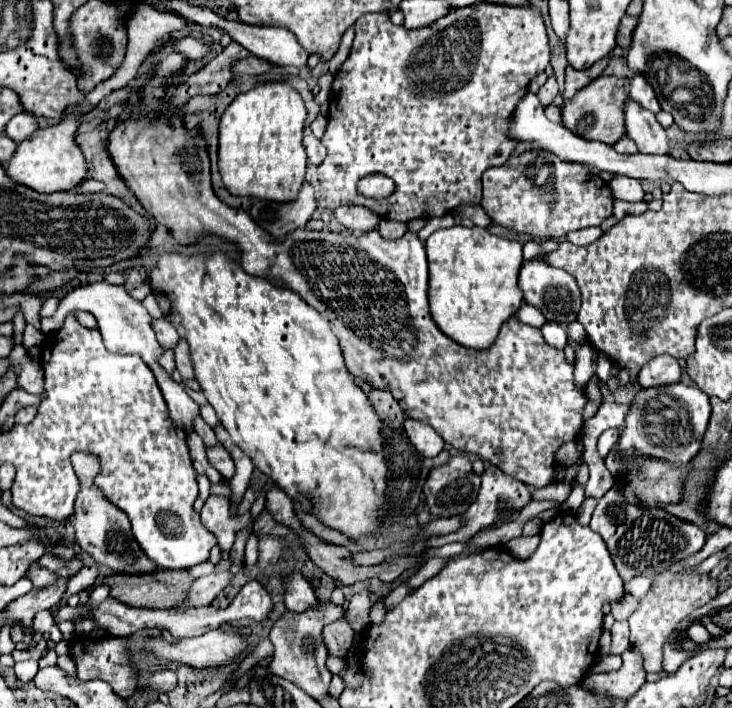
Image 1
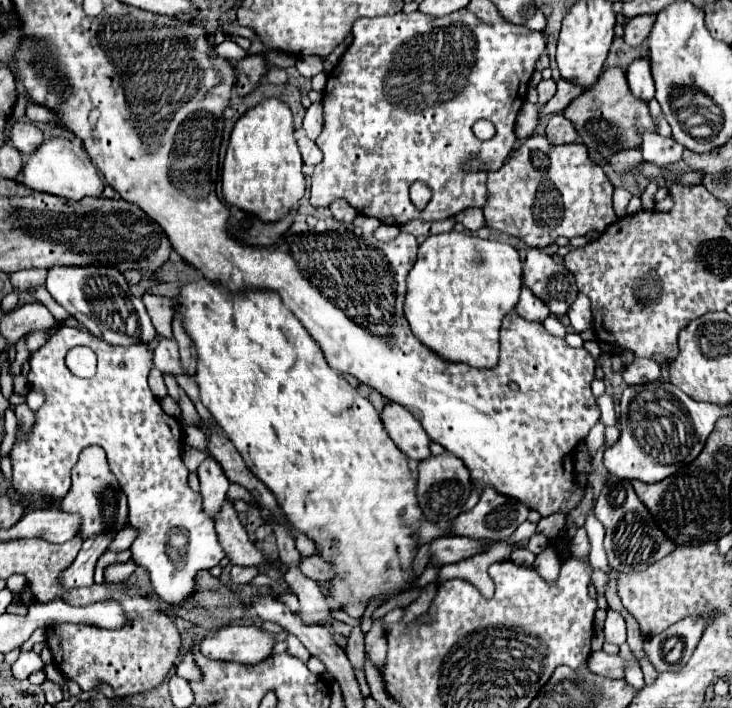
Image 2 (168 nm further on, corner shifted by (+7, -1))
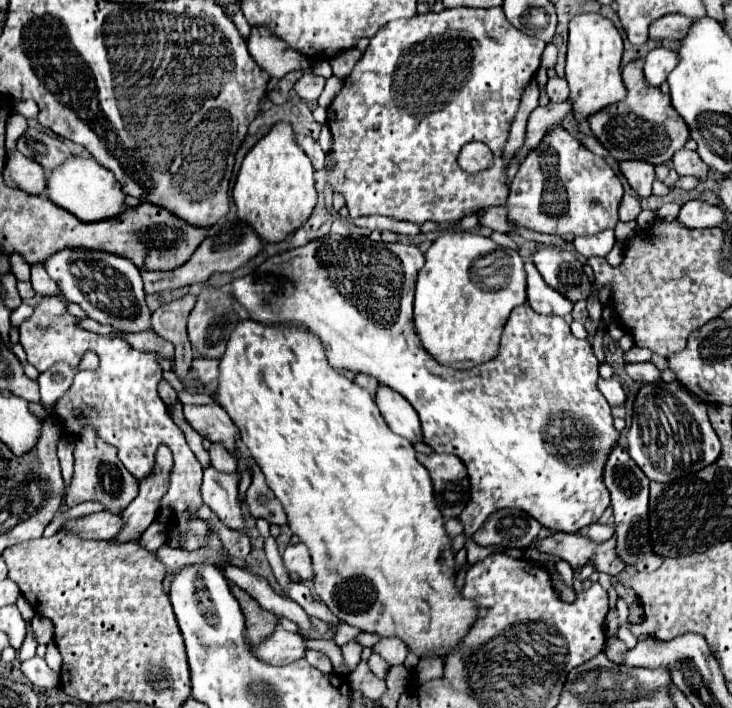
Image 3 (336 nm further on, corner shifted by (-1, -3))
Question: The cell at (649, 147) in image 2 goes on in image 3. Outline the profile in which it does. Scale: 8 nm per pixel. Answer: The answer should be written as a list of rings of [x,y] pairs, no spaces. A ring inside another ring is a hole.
[[[681,149],[675,153],[673,167],[679,175],[693,175],[699,181],[707,181],[711,177],[711,169],[701,161],[701,157],[697,157],[695,151],[689,149]]]

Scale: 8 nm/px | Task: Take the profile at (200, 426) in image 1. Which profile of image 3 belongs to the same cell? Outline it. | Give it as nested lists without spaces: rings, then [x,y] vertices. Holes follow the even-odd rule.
[[[185,295],[179,301],[173,301],[169,305],[159,307],[153,315],[151,315],[151,329],[171,341],[175,345],[175,375],[181,379],[187,375],[189,365],[193,361],[193,347],[187,339],[187,317],[195,305],[197,297],[195,295]]]

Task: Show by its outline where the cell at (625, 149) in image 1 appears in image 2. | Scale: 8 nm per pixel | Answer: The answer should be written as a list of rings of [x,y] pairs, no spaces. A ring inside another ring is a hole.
[[[637,149],[617,151],[617,153],[609,159],[609,163],[613,165],[613,169],[615,169],[617,173],[627,173],[627,171],[631,171],[635,165],[639,165],[641,161],[643,161],[643,157],[641,157],[641,151],[637,151]]]

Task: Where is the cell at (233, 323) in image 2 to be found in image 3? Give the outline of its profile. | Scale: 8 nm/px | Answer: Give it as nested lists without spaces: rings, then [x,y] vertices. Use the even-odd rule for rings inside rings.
[[[241,321],[235,331],[231,333],[231,339],[227,343],[227,351],[221,357],[221,375],[219,375],[219,389],[217,389],[217,403],[229,413],[233,423],[239,427],[241,439],[251,451],[253,459],[261,467],[269,489],[275,493],[275,497],[283,503],[283,509],[287,513],[287,525],[289,529],[309,547],[311,559],[313,559],[313,585],[319,599],[331,609],[333,615],[339,617],[339,621],[357,627],[365,633],[375,633],[379,637],[399,637],[411,653],[415,653],[419,659],[423,657],[441,657],[445,659],[445,653],[449,649],[457,649],[461,643],[461,637],[469,633],[469,625],[477,621],[477,605],[473,601],[467,601],[461,597],[461,591],[455,587],[455,553],[453,553],[453,539],[445,531],[445,519],[441,515],[437,501],[433,497],[433,485],[427,469],[417,461],[415,449],[411,443],[403,437],[397,437],[391,433],[391,429],[385,425],[385,419],[381,417],[375,401],[371,395],[357,387],[351,379],[343,377],[339,371],[335,371],[323,353],[321,341],[301,329],[301,327],[287,327],[287,325],[263,325],[257,321]]]

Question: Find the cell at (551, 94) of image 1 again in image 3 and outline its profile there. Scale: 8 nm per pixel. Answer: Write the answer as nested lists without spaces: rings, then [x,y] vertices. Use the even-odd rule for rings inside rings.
[[[549,79],[547,81],[547,95],[553,103],[561,103],[561,101],[567,101],[569,99],[569,87],[567,87],[567,81],[565,79]]]

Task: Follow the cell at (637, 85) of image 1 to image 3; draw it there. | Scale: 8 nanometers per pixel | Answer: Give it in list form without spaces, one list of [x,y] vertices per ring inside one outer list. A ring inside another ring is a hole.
[[[655,47],[653,51],[649,51],[645,61],[645,77],[649,85],[659,87],[675,67],[677,67],[677,51]]]

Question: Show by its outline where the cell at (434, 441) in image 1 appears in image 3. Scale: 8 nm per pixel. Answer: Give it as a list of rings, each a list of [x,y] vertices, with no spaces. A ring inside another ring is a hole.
[[[379,385],[375,393],[375,403],[393,433],[409,441],[421,441],[421,425],[417,411],[401,393],[393,391],[387,385]]]

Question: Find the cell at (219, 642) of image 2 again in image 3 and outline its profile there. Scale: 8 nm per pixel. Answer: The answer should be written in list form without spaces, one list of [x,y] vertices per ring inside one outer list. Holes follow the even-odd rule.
[[[279,625],[277,631],[267,641],[253,647],[253,651],[265,663],[285,665],[285,663],[293,663],[293,661],[303,659],[307,645],[305,645],[305,637],[299,631],[291,633]]]

